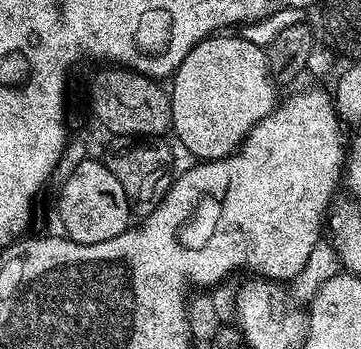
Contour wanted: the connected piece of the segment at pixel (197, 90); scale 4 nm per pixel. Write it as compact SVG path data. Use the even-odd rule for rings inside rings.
M219 33L202 39L189 51L188 56L180 63L177 70L172 76L173 85L170 85L170 100L172 101L173 125L172 131L175 138L178 138L186 147L192 151L197 160L205 161L207 159L225 159L231 152L237 150L239 144L243 142L247 133L255 127L266 115L269 115L276 105L276 98L274 99L275 86L269 76L267 69L266 54L261 44L256 45L252 40L244 37L236 37L234 33Z

